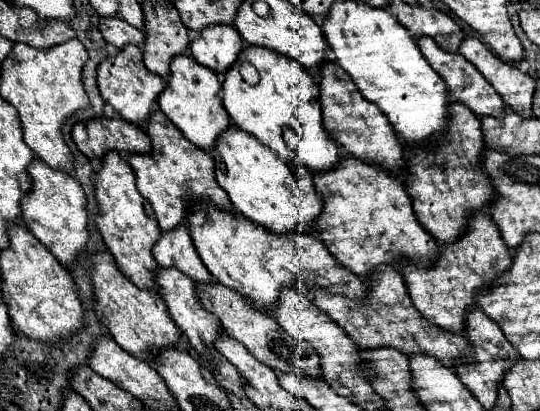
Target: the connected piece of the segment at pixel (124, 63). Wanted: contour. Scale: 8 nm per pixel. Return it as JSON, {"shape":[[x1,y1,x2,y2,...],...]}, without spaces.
{"shape":[[126,45,118,53,118,57,108,57,98,67,98,89,102,99,110,103,122,119,138,127,150,119,154,111,154,103,164,87,166,87,166,81,160,75,154,75,146,69,142,61,142,51,136,45]]}

